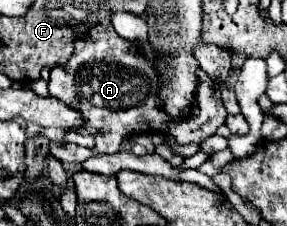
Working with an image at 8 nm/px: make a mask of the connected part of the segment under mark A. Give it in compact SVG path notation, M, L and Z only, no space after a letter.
M105 18L105 20L101 22L101 26L91 32L91 40L89 40L89 42L77 42L77 48L75 48L75 52L73 52L73 56L69 58L67 64L61 64L61 66L57 66L57 68L51 68L51 96L57 98L57 100L61 100L61 102L65 102L67 106L79 110L79 112L85 116L85 128L75 128L75 132L79 132L79 134L91 134L91 136L95 138L95 148L99 148L101 154L115 154L115 152L119 152L119 148L121 148L121 144L123 144L123 140L125 140L127 136L135 136L135 134L139 134L139 132L153 132L153 130L155 130L155 132L165 132L165 128L167 128L169 122L185 122L185 118L175 120L175 118L167 116L163 110L157 110L157 104L161 106L161 102L157 100L157 74L153 72L153 64L147 62L147 60L137 52L135 46L127 44L127 40L121 38L121 36L113 30L109 18Z

